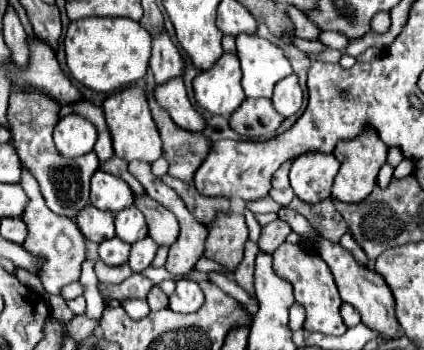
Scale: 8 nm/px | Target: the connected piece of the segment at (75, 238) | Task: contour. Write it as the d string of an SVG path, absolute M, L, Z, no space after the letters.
M21 168L21 182L19 184L25 190L25 194L29 196L29 204L23 212L23 220L29 228L29 236L27 236L23 246L31 254L45 258L45 264L41 266L39 278L49 294L59 294L59 290L65 284L75 282L81 276L81 264L85 260L85 238L69 218L61 218L45 206L45 198L41 198L41 190L37 186L37 180L33 176L29 176L29 172L25 168Z

